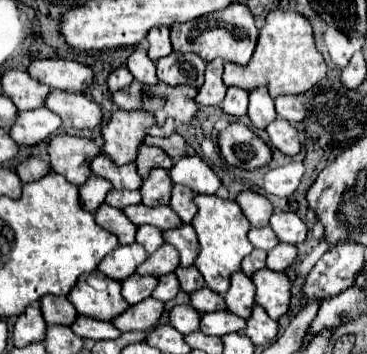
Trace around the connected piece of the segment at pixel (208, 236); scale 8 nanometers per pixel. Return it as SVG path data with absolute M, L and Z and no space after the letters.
M196 195L198 215L192 221L192 227L198 233L200 241L200 257L196 259L196 269L202 273L206 285L224 295L230 289L230 277L232 273L240 271L240 263L246 255L254 251L254 245L248 241L250 223L240 211L240 205L236 201L222 199L218 195Z

